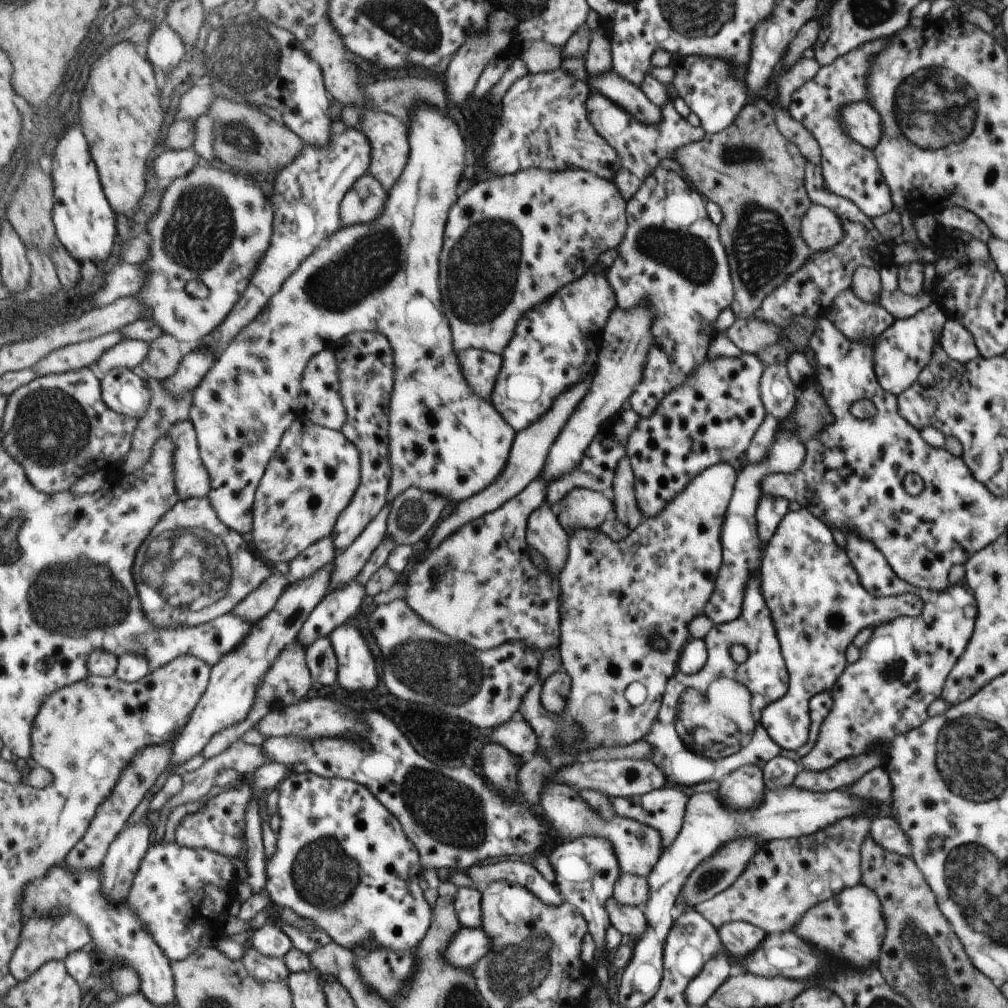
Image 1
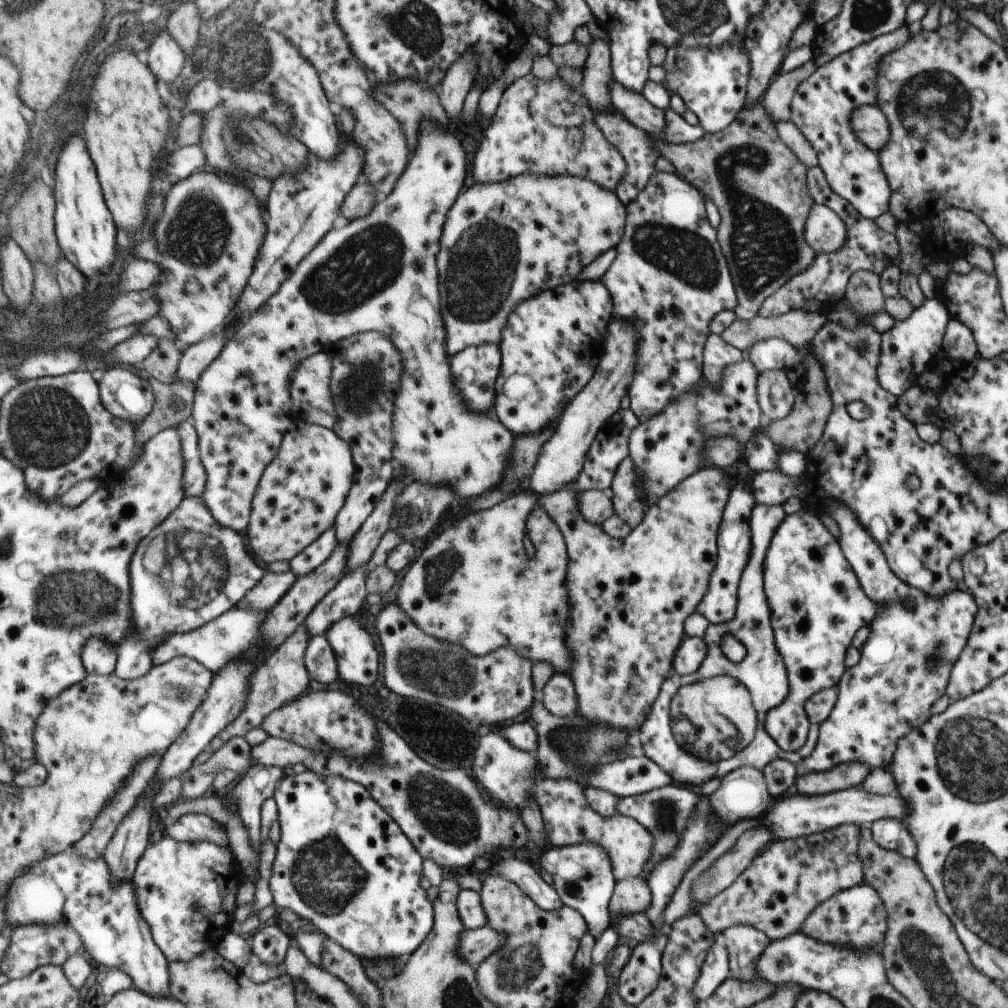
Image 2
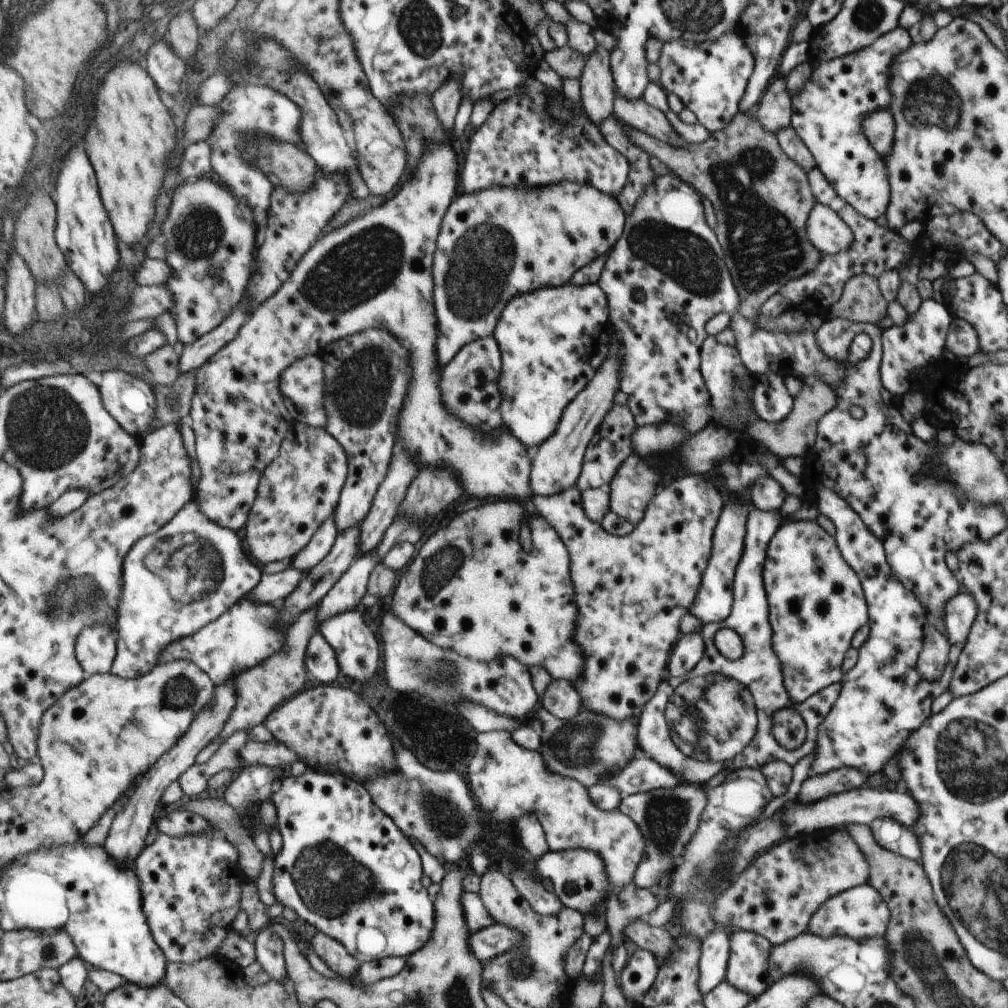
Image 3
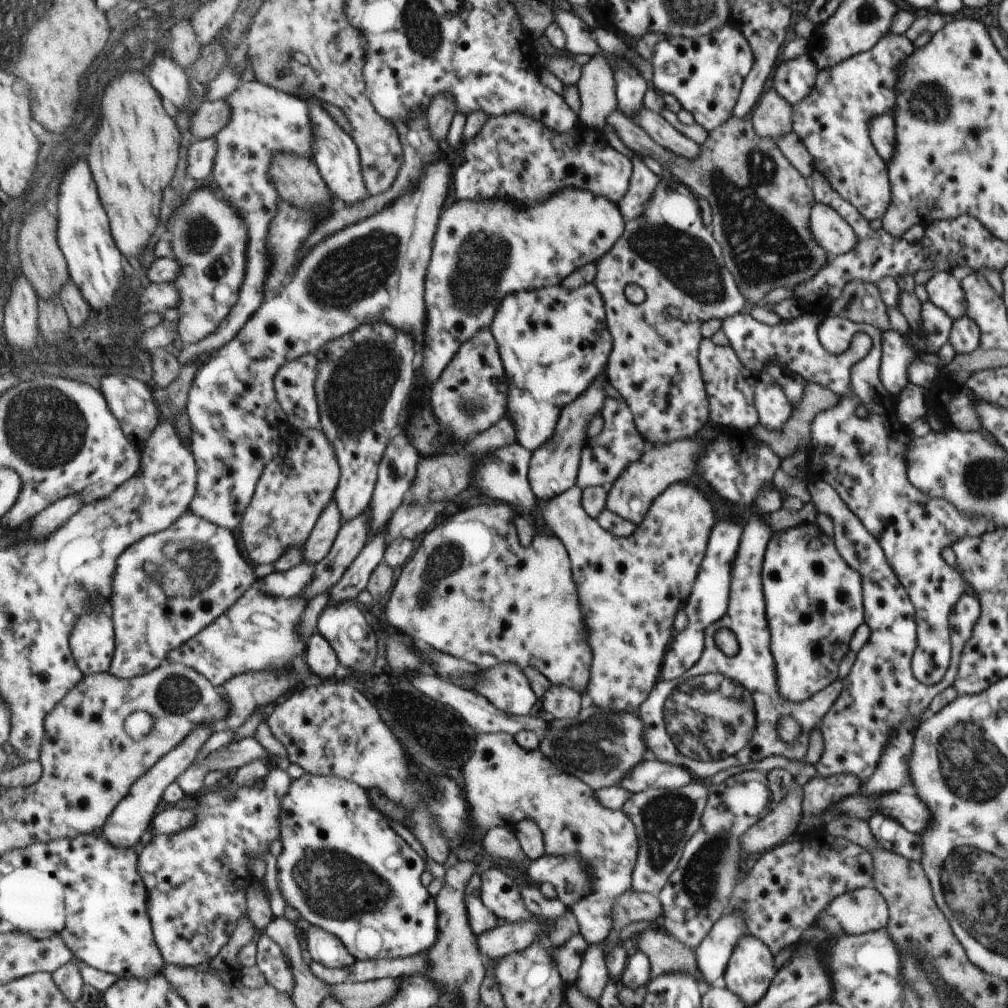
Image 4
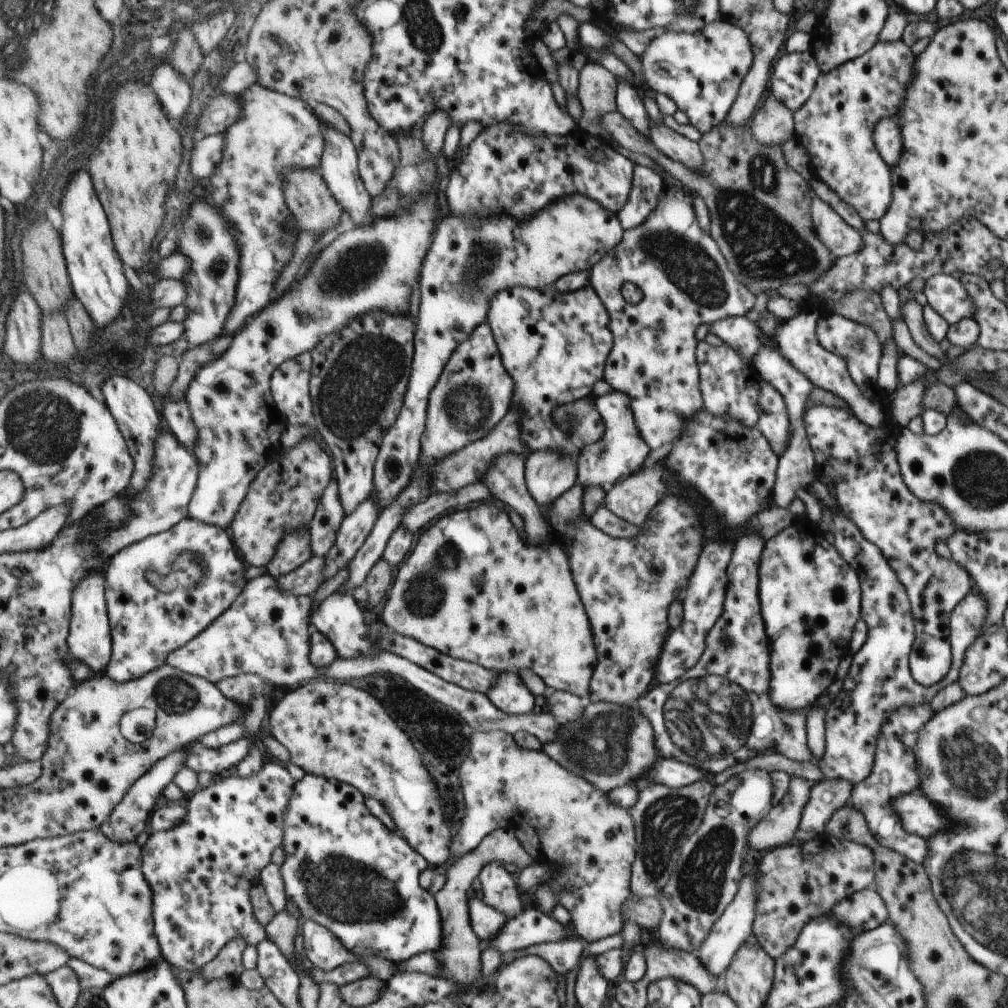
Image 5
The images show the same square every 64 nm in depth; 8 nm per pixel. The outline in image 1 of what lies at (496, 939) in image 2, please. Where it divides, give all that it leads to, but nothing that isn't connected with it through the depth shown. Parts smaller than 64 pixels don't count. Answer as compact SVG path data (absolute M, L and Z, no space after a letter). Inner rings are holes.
M461 926L446 949L445 958L460 970L472 967L489 953L493 940L485 930Z

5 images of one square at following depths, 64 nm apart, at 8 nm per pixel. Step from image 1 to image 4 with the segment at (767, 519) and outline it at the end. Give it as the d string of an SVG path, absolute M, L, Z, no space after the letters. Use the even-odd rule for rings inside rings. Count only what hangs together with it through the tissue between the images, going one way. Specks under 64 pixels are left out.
M752 513L746 518L732 571L728 613L706 628L705 646L698 662L674 680L662 679L638 710L644 722L642 740L647 750L666 764L690 770L695 781L708 782L722 770L770 756L784 756L793 762L802 760L810 732L818 728L842 690L843 681L838 680L808 701L794 703L782 698L762 578L765 551L772 535L772 527L760 514ZM722 628L728 628L739 644L740 650L732 658L715 644L716 632ZM784 716L792 716L802 726L802 736L796 742L784 742L778 736L777 725Z

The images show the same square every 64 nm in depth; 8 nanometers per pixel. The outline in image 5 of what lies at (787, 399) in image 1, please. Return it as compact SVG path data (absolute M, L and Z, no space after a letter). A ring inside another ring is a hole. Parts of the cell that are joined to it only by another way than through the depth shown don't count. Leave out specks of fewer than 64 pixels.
M761 380L761 394L758 402L761 403L761 418L758 421L758 430L769 440L773 450L779 456L789 444L790 422L782 394L768 382Z

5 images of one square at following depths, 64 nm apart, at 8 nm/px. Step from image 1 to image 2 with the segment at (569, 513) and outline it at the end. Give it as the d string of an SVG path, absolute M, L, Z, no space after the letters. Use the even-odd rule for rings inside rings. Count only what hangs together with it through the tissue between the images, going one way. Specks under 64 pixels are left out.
M591 489L578 492L580 513L587 522L602 525L610 516L613 516L613 503L608 491Z

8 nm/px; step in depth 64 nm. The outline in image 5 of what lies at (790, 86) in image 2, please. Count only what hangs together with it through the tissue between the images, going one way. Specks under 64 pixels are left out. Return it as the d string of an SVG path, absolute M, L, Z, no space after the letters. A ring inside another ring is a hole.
M766 94L764 104L756 110L750 119L754 138L764 146L781 146L784 140L795 134L793 112L774 96Z

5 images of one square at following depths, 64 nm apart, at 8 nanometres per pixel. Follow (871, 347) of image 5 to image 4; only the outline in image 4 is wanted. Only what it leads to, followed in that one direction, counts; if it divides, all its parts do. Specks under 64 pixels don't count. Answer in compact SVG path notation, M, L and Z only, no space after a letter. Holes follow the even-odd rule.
M838 316L826 318L817 328L820 344L827 352L834 355L847 352L854 334L860 332L866 333L872 339L872 349L864 359L852 366L851 387L853 390L851 396L840 397L837 406L816 414L816 417L812 420L810 426L812 454L810 454L810 458L824 462L826 468L820 474L822 481L825 481L836 490L840 499L857 517L864 529L871 536L874 536L874 539L880 544L884 552L888 565L892 568L892 571L896 572L902 587L905 590L910 590L909 598L914 598L914 602L918 602L918 610L922 610L922 614L918 614L918 618L922 618L922 646L918 646L918 654L913 654L913 674L918 674L918 682L934 685L942 680L951 660L949 617L952 613L952 608L965 593L970 591L963 574L954 565L948 565L941 558L941 551L944 548L951 548L954 542L966 536L981 538L986 533L992 532L991 528L994 529L995 524L992 519L960 514L944 498L928 498L909 482L909 445L908 442L902 442L902 440L908 440L910 432L908 432L906 425L904 423L900 424L900 420L896 418L897 408L894 408L892 396L884 392L885 387L880 384L880 378L878 378L878 366L881 364L882 332L871 325L854 323ZM880 392L884 392L884 394L880 394ZM868 394L870 394L870 402L860 400L860 396L868 396ZM859 405L863 405L869 412L867 418L858 418L855 414Z

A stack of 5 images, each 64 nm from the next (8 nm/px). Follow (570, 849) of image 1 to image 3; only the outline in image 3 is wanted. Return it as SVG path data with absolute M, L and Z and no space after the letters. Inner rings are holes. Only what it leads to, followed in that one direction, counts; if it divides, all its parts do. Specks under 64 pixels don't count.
M585 849L550 851L535 860L531 869L539 879L548 878L552 882L557 890L556 896L564 907L578 910L580 913L588 913L591 916L597 911L607 892L603 861L595 853Z

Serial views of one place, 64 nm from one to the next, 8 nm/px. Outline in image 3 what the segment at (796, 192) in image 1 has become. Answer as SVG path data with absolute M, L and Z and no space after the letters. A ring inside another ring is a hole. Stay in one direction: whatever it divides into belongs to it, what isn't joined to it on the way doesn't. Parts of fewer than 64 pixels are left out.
M753 111L738 112L723 130L712 132L708 140L699 144L674 147L673 144L659 142L634 128L630 132L630 138L636 146L650 154L650 158L658 158L678 179L692 186L704 199L710 200L718 220L718 242L726 246L726 262L730 262L730 275L734 274L734 282L742 286L742 298L746 298L746 306L742 306L742 310L737 313L745 318L757 318L762 304L773 297L778 288L813 272L820 265L824 255L809 242L808 236L810 210L814 210L816 206L816 196L812 196L810 192L809 178L782 151L776 134L764 130Z

